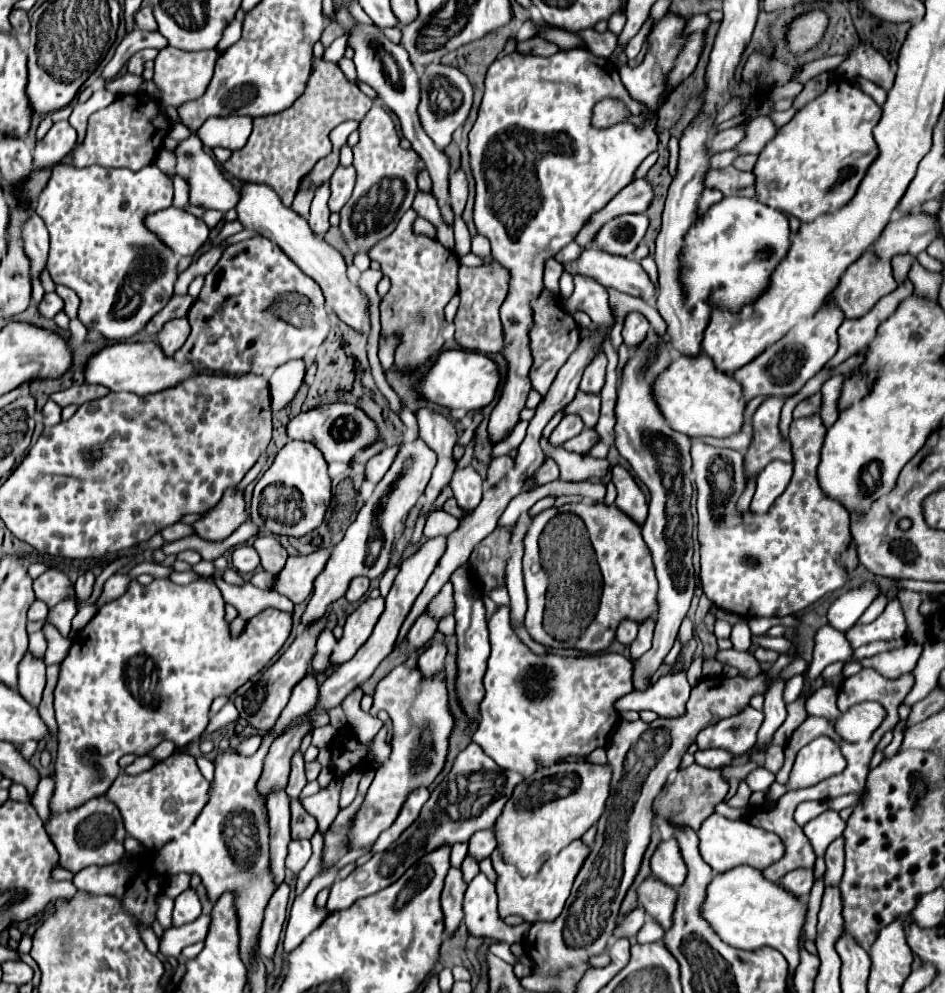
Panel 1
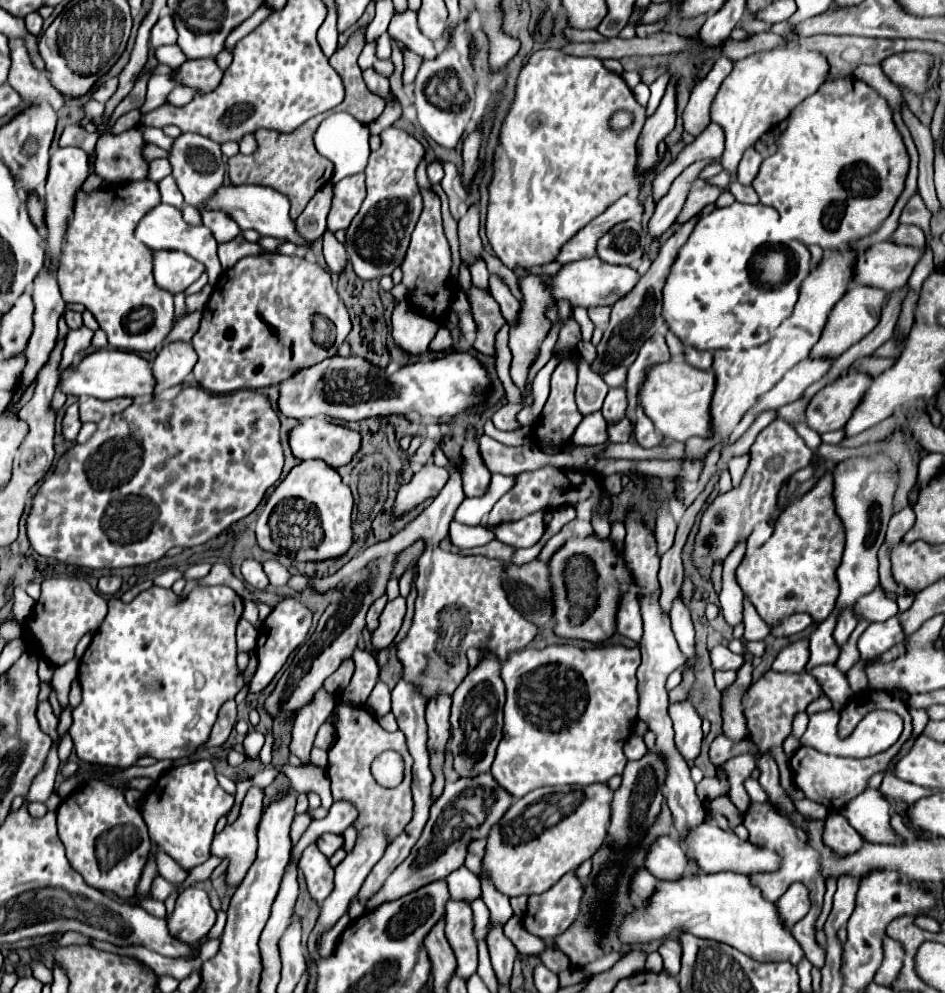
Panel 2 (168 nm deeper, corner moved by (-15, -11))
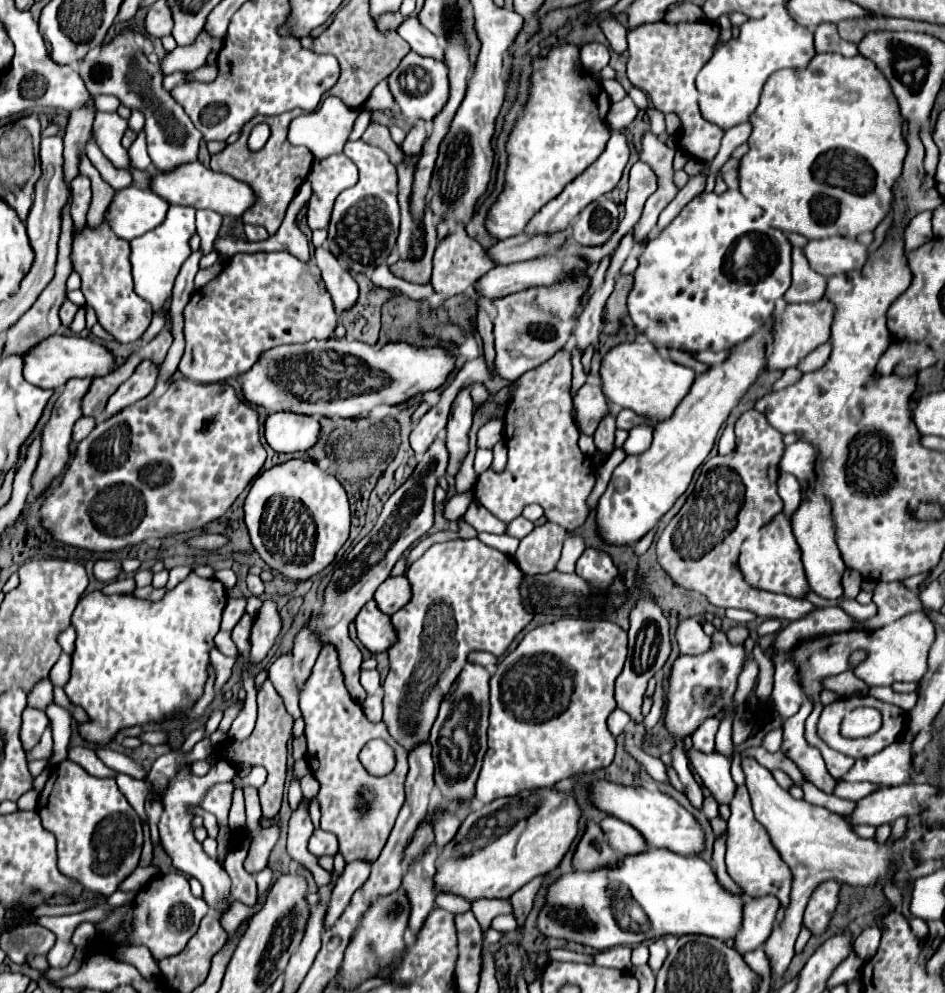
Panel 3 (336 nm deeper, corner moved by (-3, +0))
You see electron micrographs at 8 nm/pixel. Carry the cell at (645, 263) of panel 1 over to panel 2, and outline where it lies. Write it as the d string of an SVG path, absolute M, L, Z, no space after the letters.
M667 330L665 338L666 338L666 343L668 345L669 351L672 356L684 355L684 345L673 334L673 332L671 332L670 330Z

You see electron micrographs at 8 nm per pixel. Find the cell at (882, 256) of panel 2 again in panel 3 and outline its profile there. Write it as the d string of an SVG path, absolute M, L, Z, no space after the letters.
M840 236L824 240L808 240L802 252L812 270L826 278L860 268L870 256L868 246L862 246L852 238L840 238Z

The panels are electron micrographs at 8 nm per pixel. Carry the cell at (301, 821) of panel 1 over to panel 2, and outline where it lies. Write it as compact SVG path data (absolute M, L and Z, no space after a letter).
M324 833L316 839L316 845L318 849L326 855L326 857L332 857L334 851L344 843L344 837L342 835L334 835L334 833Z

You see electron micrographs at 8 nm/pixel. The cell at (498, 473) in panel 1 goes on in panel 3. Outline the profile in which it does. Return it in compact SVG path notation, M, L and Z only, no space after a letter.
M566 346L558 354L554 354L548 362L542 366L526 372L520 376L520 380L514 382L512 398L506 406L506 448L508 448L508 462L502 472L496 472L488 468L478 476L474 496L476 500L490 510L496 518L502 522L512 522L518 518L528 504L540 504L544 508L544 516L548 522L554 522L562 526L566 532L576 530L578 526L584 524L588 516L588 506L586 498L590 496L594 482L596 482L596 472L592 470L592 462L588 456L584 456L578 448L578 428L574 424L574 406L572 406L572 396L570 396L570 380L572 380L572 348Z

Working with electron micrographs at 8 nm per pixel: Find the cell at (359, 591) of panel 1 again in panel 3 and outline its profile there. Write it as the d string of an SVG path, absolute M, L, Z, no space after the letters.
M370 600L356 616L358 640L372 652L386 652L396 642L396 628L390 622L390 616L384 614L374 600Z

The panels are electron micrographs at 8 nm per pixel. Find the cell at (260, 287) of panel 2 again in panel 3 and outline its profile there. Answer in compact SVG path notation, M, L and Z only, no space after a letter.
M254 252L234 254L226 270L210 280L204 288L196 290L184 308L184 338L186 350L180 362L180 372L202 384L222 382L238 376L254 366L260 354L280 344L300 344L310 340L324 340L334 334L336 312L332 298L320 278L314 262L300 262L290 252Z

